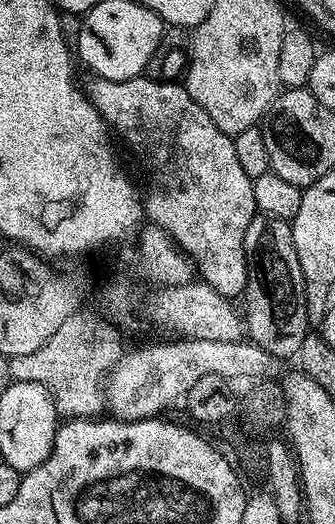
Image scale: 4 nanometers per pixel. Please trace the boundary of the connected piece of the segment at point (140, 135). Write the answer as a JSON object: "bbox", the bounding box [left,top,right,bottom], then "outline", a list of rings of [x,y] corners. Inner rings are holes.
{"bbox":[89,76,257,299],"outline":[[[140,76],[120,82],[95,78],[92,83],[91,90],[89,86],[91,102],[107,121],[108,127],[118,137],[120,134],[143,157],[151,173],[151,191],[145,194],[146,217],[190,255],[202,281],[226,298],[238,299],[238,294],[240,297],[247,288],[245,232],[249,232],[249,224],[257,211],[253,200],[253,179],[245,176],[245,168],[241,168],[234,137],[221,132],[221,128],[213,124],[209,112],[205,112],[205,108],[189,96],[186,85],[178,81],[158,82]]]}

